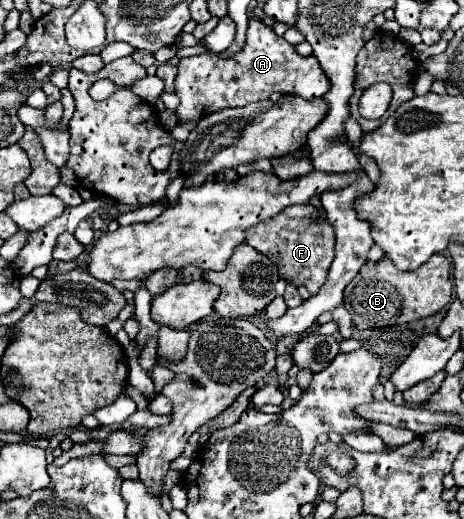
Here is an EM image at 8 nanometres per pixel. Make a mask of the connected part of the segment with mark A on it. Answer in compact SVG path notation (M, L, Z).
M251 19L245 47L233 59L221 59L217 53L201 53L181 59L175 77L175 93L181 103L175 113L179 121L193 121L223 107L245 107L253 101L269 99L275 91L283 95L299 95L303 99L317 99L323 97L329 87L331 81L313 55L297 55L295 49L283 37L275 35L271 27L259 19Z

